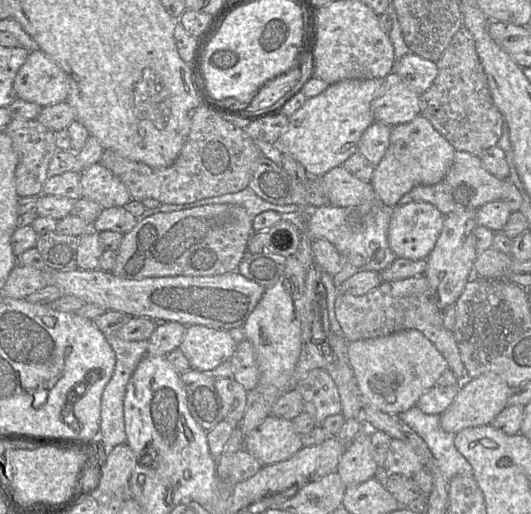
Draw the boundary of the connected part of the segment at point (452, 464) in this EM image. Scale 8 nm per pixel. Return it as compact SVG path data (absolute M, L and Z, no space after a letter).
M415 405L397 416L424 440L448 483L456 475L473 476L471 464L455 447L455 434L442 429L441 415L425 414Z

